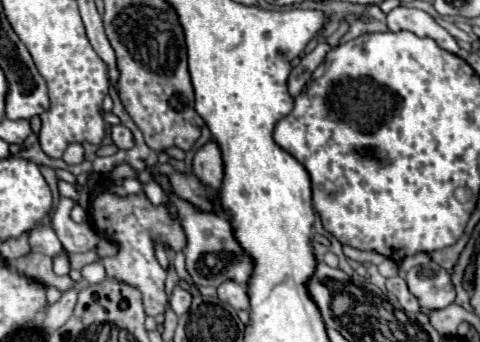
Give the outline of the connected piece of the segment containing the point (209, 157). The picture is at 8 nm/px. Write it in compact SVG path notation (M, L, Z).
M210 140L206 146L202 146L192 162L192 174L208 188L220 190L222 186L222 156L220 148L214 140Z

